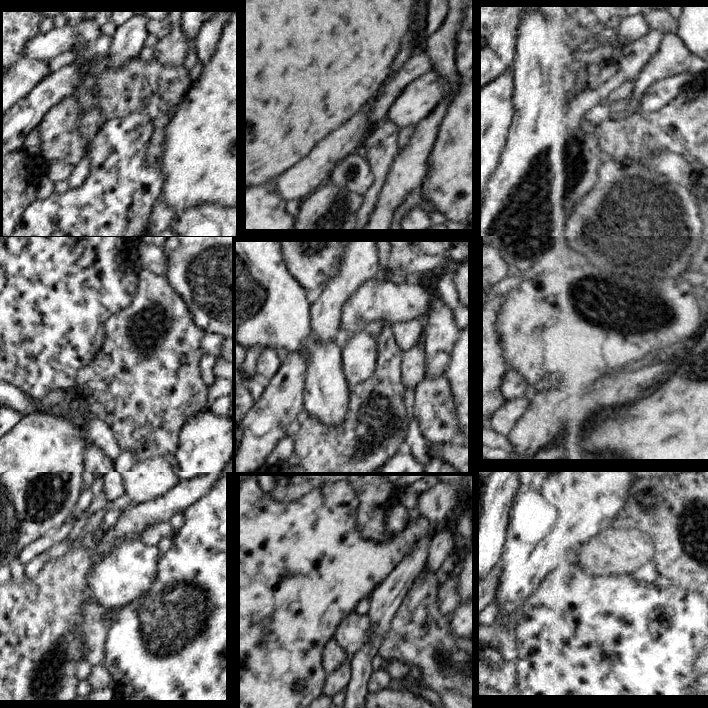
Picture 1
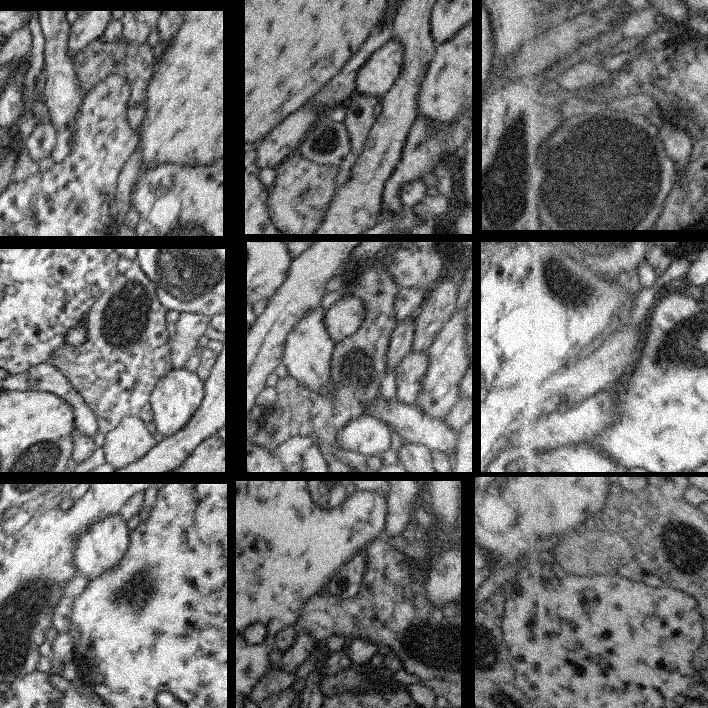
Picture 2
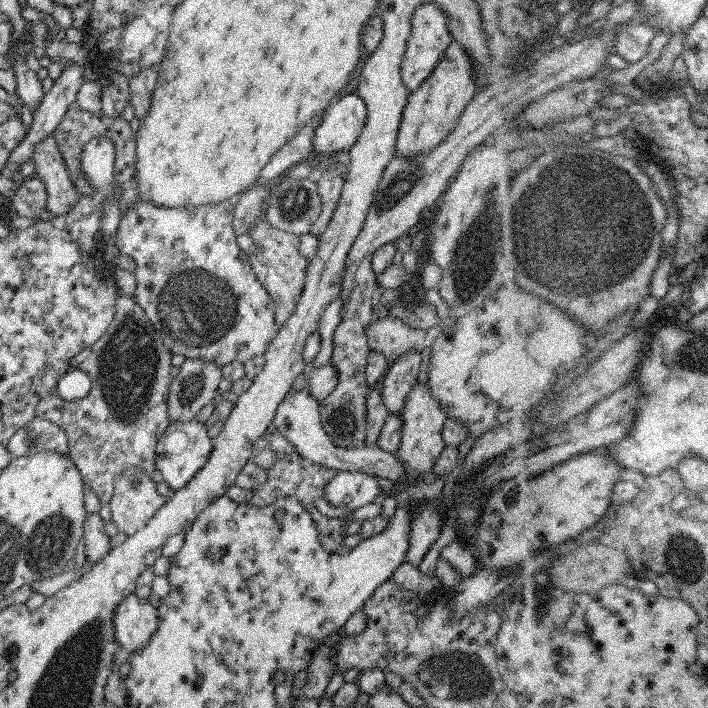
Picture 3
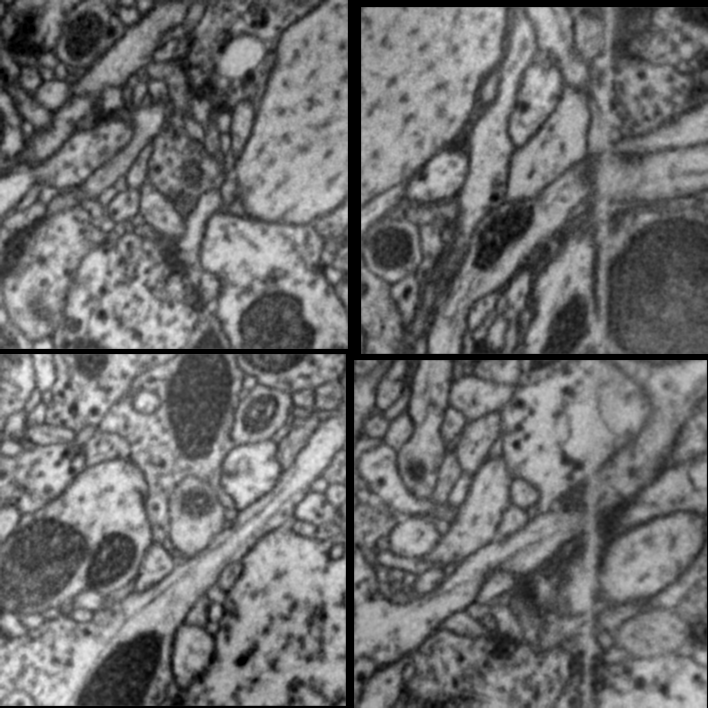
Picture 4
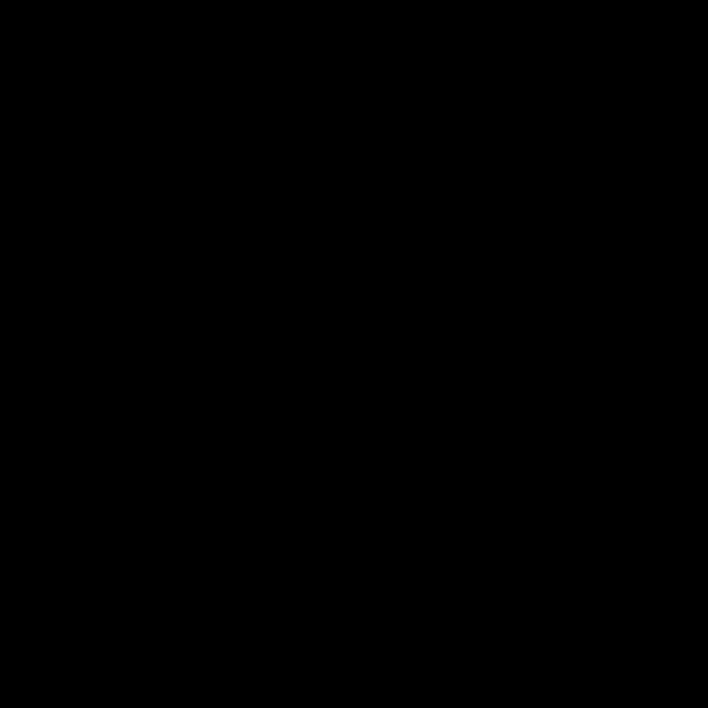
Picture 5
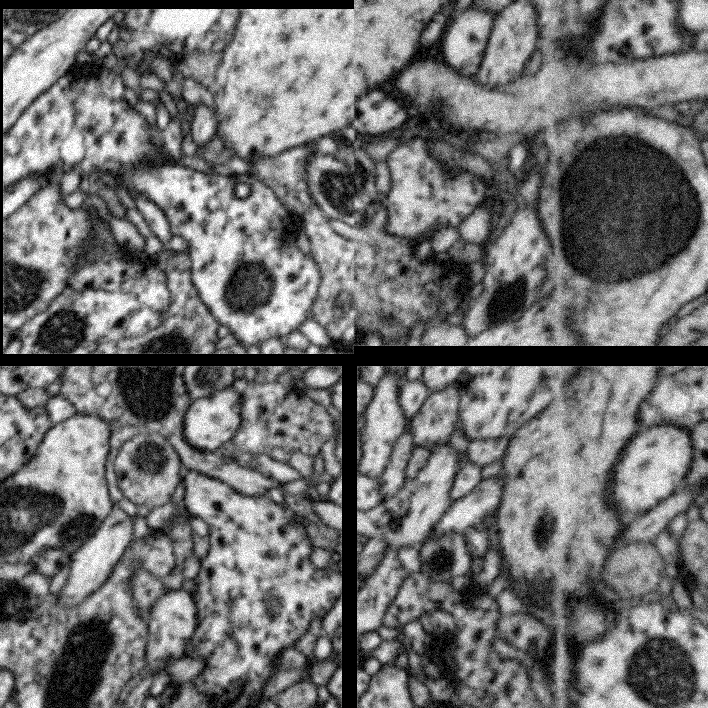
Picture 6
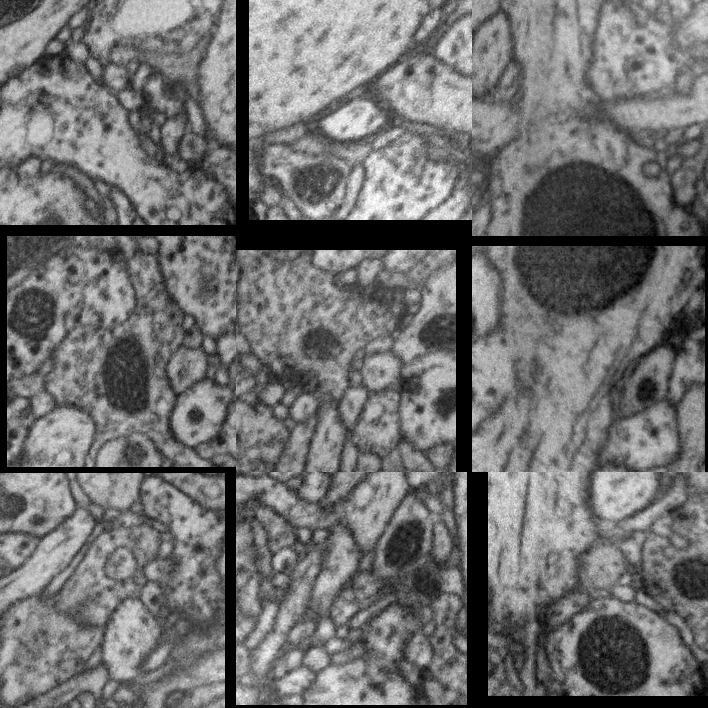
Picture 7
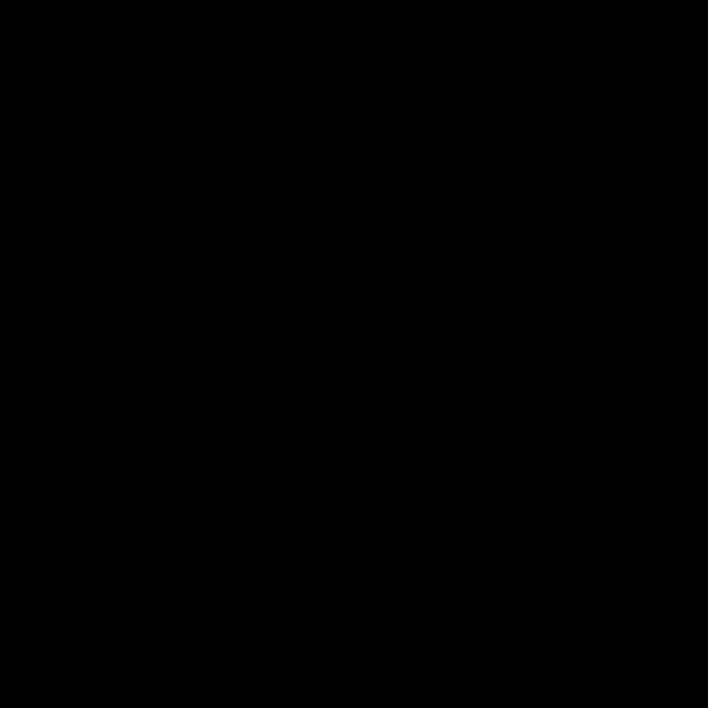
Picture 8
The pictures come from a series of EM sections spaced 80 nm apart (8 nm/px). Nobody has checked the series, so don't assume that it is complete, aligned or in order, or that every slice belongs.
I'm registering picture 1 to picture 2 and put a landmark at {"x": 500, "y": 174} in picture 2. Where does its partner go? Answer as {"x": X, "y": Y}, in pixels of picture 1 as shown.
{"x": 519, "y": 226}

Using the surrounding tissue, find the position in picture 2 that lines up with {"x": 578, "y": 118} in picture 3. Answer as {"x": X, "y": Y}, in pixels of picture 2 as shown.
{"x": 611, "y": 75}

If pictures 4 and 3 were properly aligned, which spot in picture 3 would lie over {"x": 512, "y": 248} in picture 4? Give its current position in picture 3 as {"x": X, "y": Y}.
{"x": 412, "y": 194}

